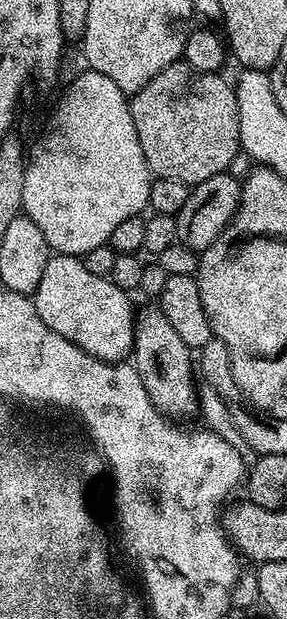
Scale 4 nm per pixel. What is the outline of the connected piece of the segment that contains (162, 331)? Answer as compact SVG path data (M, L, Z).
M159 306L141 307L134 318L132 363L157 410L170 419L192 416L199 408L199 394L194 368L194 355L167 322Z

